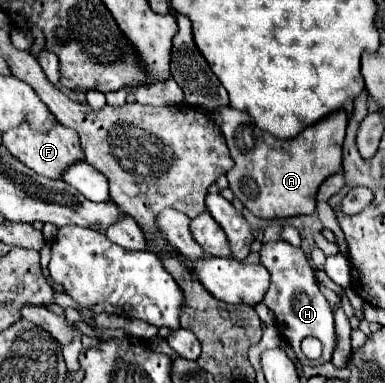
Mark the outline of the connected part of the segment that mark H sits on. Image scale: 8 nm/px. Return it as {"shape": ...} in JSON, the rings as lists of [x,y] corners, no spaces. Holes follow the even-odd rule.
{"shape":[[[268,242],[260,250],[260,264],[270,272],[270,288],[264,296],[264,304],[276,314],[276,326],[280,328],[280,334],[286,336],[292,350],[296,352],[298,360],[304,366],[320,366],[330,362],[332,352],[336,350],[338,338],[336,338],[336,326],[334,326],[334,312],[322,292],[318,290],[318,282],[314,278],[314,270],[308,264],[306,254],[300,248],[290,246],[288,242]],[[286,332],[286,334],[284,334]],[[306,336],[314,336],[322,342],[324,352],[318,360],[308,360],[302,350],[300,342]]]}

